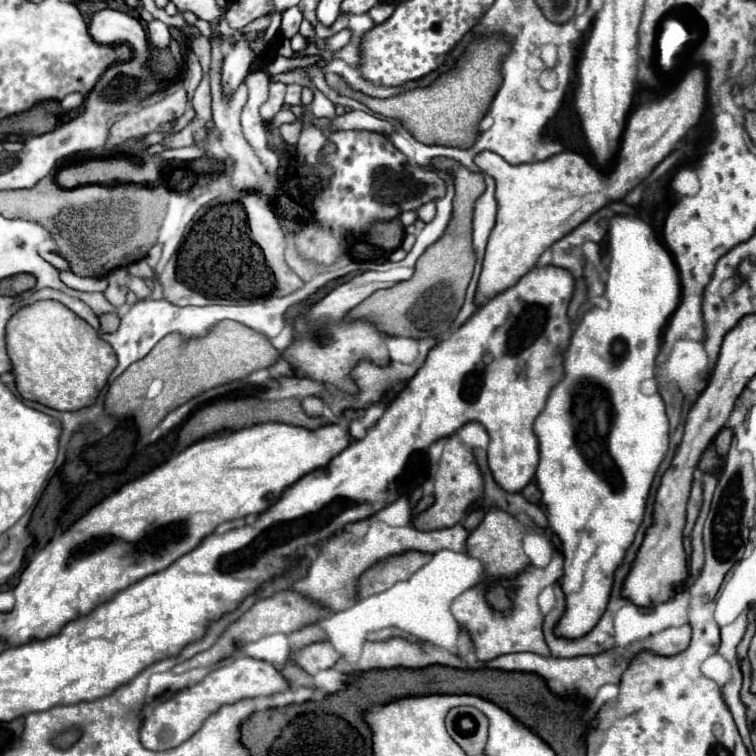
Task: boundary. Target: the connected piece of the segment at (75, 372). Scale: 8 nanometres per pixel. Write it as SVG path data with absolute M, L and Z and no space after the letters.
M36 301L14 313L6 325L6 351L12 361L12 373L18 393L28 401L38 401L58 411L76 411L92 405L100 389L106 387L108 375L116 365L112 347L84 319L64 307L60 301Z

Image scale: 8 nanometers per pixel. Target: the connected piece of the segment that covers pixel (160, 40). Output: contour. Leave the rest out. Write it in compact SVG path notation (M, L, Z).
M158 19L150 21L150 23L148 23L148 37L150 37L150 43L152 43L156 49L168 47L168 43L170 43L168 25L164 25L164 23L158 21Z

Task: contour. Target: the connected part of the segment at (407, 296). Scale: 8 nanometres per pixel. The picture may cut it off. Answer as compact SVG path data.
M438 157L432 161L432 167L436 171L448 171L454 177L454 201L452 201L452 219L444 231L444 235L432 243L416 261L414 275L408 281L400 281L394 287L378 289L368 299L364 299L360 305L356 305L344 321L356 321L366 319L384 335L396 335L396 337L412 337L412 339L424 339L424 337L446 337L450 331L450 323L454 321L456 313L462 307L466 285L474 271L474 249L470 241L470 229L472 229L472 209L478 195L484 191L484 179L482 173L472 173L466 167L462 167L458 161L450 161L444 157Z

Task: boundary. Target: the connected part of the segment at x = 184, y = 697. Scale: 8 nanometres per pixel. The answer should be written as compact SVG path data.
M250 657L230 659L230 663L222 663L218 669L210 671L204 677L204 681L200 681L188 689L182 689L182 691L174 693L172 697L160 701L154 707L152 715L148 715L142 723L142 729L140 729L142 745L152 751L164 751L164 749L178 747L180 743L190 739L202 727L202 723L212 713L216 713L220 707L232 705L236 701L250 699L250 697L274 695L274 693L286 691L288 687L290 687L290 683L282 677L282 673L266 661L256 661Z

